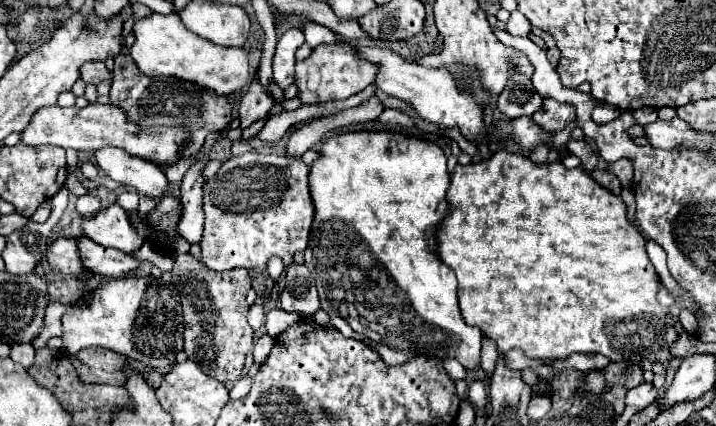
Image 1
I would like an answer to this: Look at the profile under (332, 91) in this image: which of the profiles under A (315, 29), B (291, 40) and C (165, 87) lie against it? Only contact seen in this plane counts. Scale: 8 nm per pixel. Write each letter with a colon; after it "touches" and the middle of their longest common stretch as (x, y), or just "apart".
A: touches (325, 43)
B: touches (294, 72)
C: apart

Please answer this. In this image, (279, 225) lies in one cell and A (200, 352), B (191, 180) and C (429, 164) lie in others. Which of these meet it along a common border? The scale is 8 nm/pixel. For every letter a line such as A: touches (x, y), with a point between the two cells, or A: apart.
A: touches (226, 270)
B: touches (203, 211)
C: touches (314, 208)

